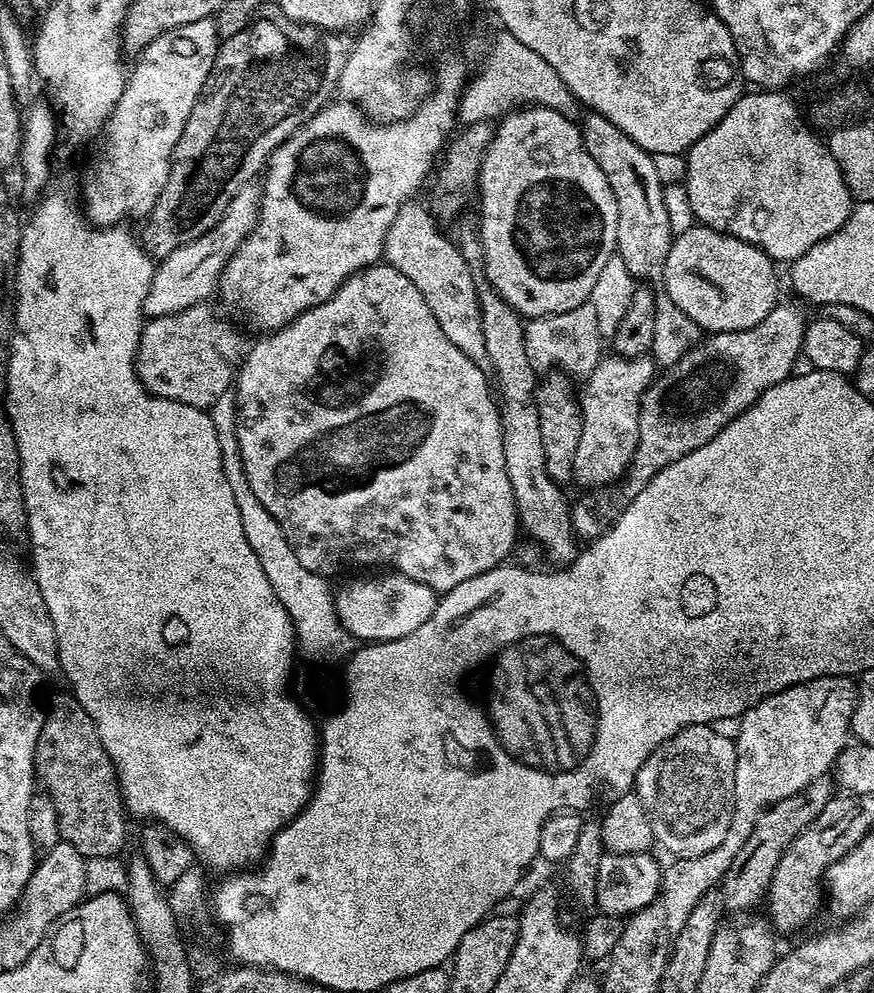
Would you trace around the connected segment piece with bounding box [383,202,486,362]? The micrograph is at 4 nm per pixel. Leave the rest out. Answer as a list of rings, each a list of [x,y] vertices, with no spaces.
[[[417,202],[403,204],[386,234],[383,259],[394,270],[406,274],[426,298],[426,306],[438,318],[442,334],[462,350],[471,360],[480,362],[486,357],[486,338],[482,334],[480,299],[476,293],[478,282],[472,278],[469,261],[455,243],[440,236],[437,221],[427,207]]]

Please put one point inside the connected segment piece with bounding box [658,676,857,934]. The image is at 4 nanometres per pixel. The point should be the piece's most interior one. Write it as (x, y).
(787, 740)

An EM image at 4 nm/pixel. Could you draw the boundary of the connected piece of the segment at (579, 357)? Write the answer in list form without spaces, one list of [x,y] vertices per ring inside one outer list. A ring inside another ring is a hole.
[[[591,302],[566,310],[561,316],[542,316],[525,323],[524,341],[526,354],[537,373],[544,374],[547,368],[561,368],[572,376],[588,377],[600,365],[602,337],[598,330],[598,317],[594,315]]]

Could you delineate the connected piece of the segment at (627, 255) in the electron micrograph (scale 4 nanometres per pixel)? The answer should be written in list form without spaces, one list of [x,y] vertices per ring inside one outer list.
[[[589,111],[587,115],[578,124],[580,137],[590,158],[598,162],[598,170],[606,174],[606,182],[610,182],[610,190],[614,190],[614,202],[618,202],[616,252],[622,262],[626,262],[626,270],[630,270],[637,282],[663,281],[666,254],[670,254],[674,235],[663,198],[665,185],[658,178],[652,161],[653,155],[638,146],[638,142],[622,134],[622,130],[618,130],[618,126],[614,126],[614,122],[602,114]]]

